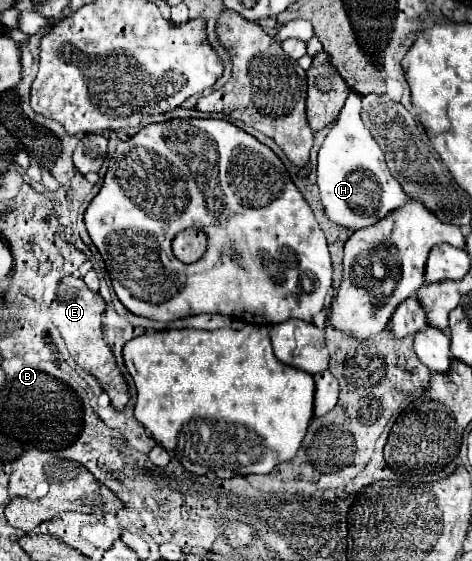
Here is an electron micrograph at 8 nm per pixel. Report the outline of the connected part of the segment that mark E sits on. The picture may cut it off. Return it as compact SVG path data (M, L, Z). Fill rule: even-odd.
M66 276L58 284L58 294L56 300L52 302L52 312L54 312L54 326L60 330L70 356L90 374L94 374L102 386L102 390L110 396L110 402L116 410L124 410L128 404L128 384L122 376L122 372L116 366L112 350L108 350L108 344L102 340L102 310L104 310L104 300L96 292L92 292L88 286L84 286L84 280L78 276Z

